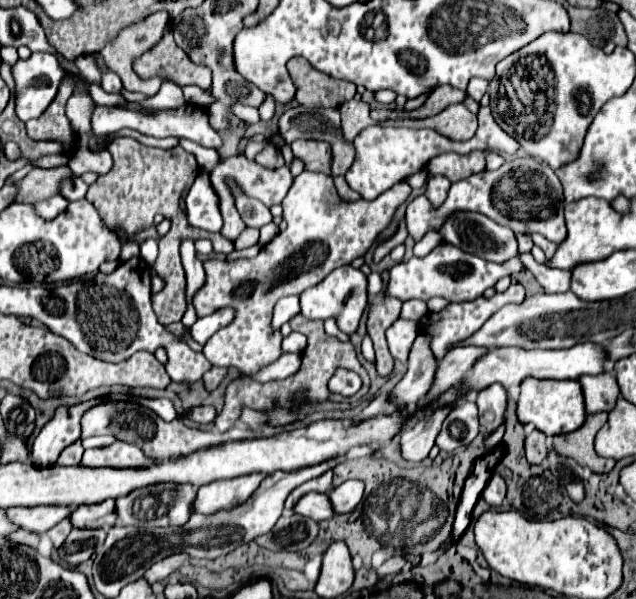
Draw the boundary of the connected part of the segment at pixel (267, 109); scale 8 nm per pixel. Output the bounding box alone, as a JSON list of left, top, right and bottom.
[258,96,276,122]

